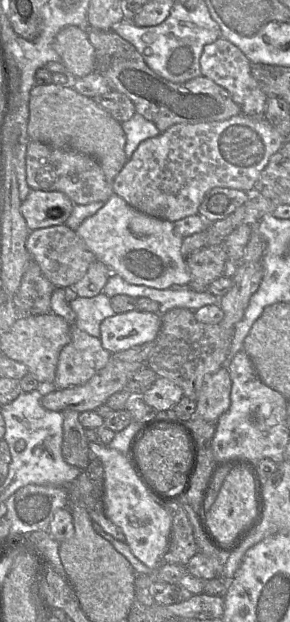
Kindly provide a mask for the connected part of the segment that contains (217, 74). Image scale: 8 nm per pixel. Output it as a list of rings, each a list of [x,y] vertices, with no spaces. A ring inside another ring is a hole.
[[[223,37],[205,45],[200,57],[200,69],[203,76],[229,92],[234,102],[241,108],[241,114],[264,117],[267,96],[252,76],[250,60],[237,46]]]

